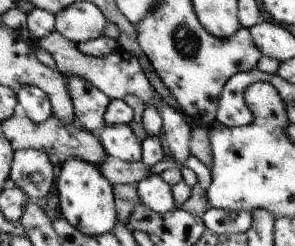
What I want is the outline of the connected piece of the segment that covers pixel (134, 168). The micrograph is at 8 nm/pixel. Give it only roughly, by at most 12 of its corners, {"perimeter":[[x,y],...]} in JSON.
{"perimeter":[[111,156],[98,165],[112,184],[135,185],[150,176],[145,161]]}

